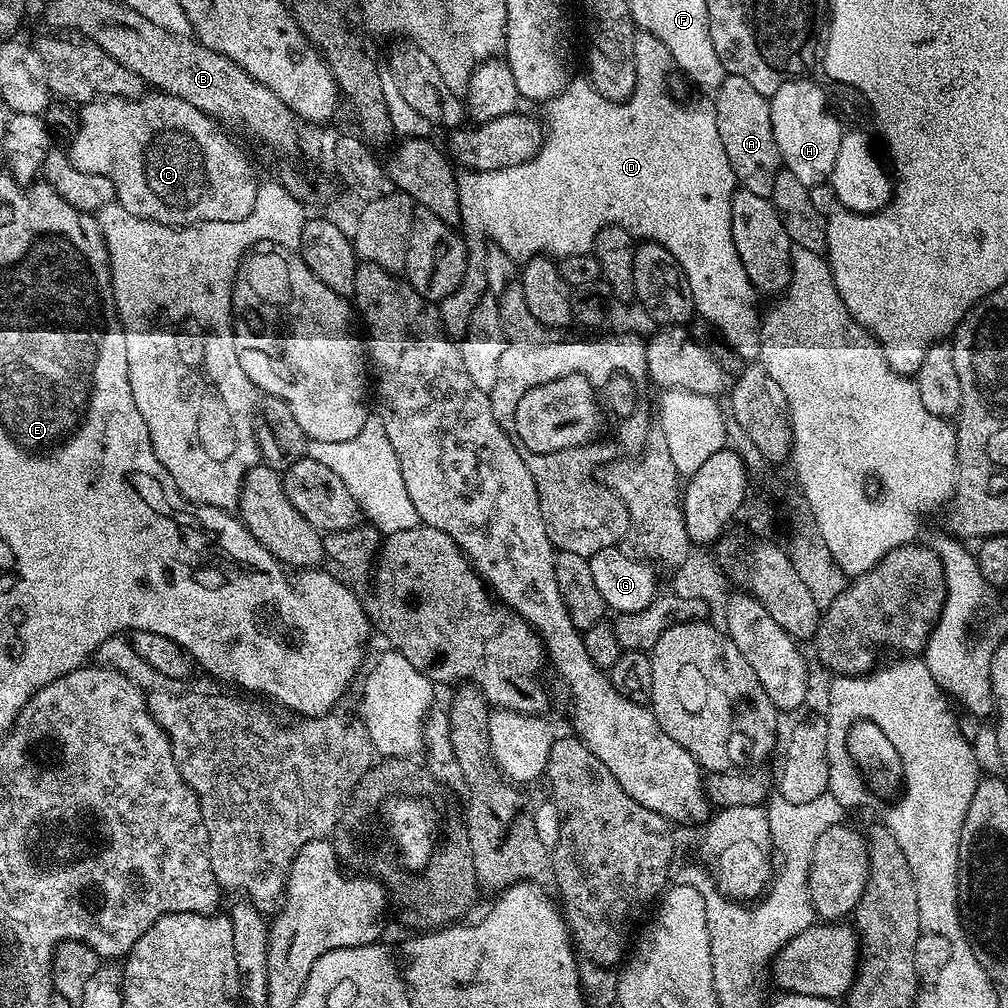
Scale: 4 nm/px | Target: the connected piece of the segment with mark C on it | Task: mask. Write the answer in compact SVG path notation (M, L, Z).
M152 90L134 100L123 100L120 96L106 96L99 100L92 100L79 109L78 115L80 125L76 131L76 137L66 148L70 162L74 162L74 166L78 166L78 170L86 174L102 174L102 178L110 178L110 182L114 182L116 203L130 210L130 214L138 214L138 218L153 220L164 224L167 228L186 228L189 224L201 224L202 222L238 222L254 210L258 177L252 169L251 162L244 157L243 150L231 140L233 137L219 123L214 122L212 117L202 114L202 110L190 106L190 102L165 92Z

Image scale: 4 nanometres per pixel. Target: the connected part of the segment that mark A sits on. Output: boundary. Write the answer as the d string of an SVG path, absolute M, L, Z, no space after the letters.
M725 75L722 86L714 89L714 96L718 135L722 138L722 147L726 149L726 158L730 158L737 185L750 190L750 194L771 197L774 178L778 178L782 163L774 138L774 126L771 125L769 97L758 94L746 78L729 75Z

